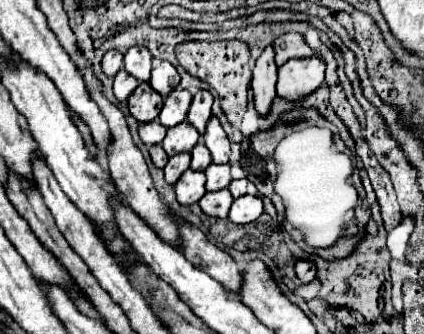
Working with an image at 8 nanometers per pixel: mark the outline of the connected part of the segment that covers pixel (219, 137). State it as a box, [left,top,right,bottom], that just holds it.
[203,116,231,164]

